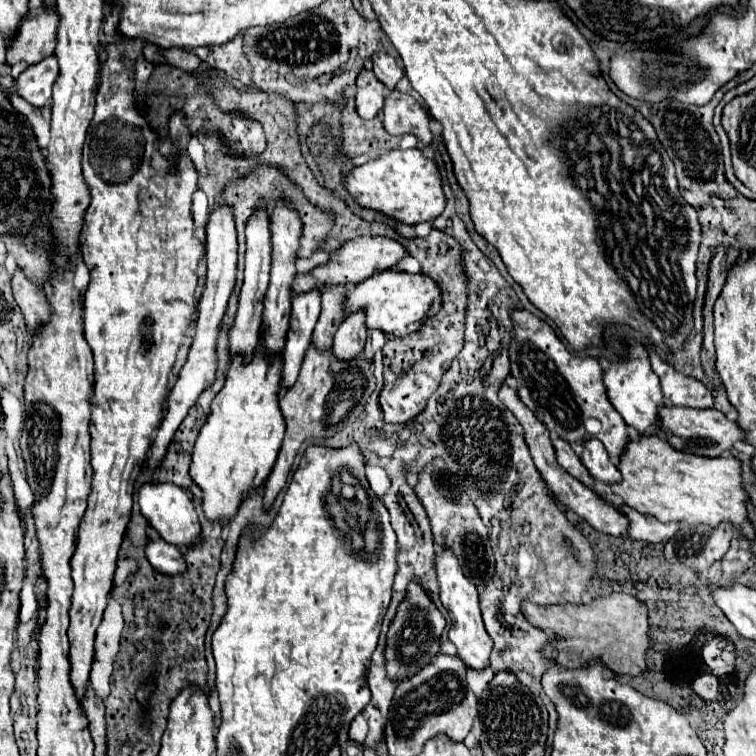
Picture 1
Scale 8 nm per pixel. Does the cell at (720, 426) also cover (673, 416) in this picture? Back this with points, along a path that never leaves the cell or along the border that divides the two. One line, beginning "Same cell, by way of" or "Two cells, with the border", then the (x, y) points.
Same cell, by way of (697, 419)

